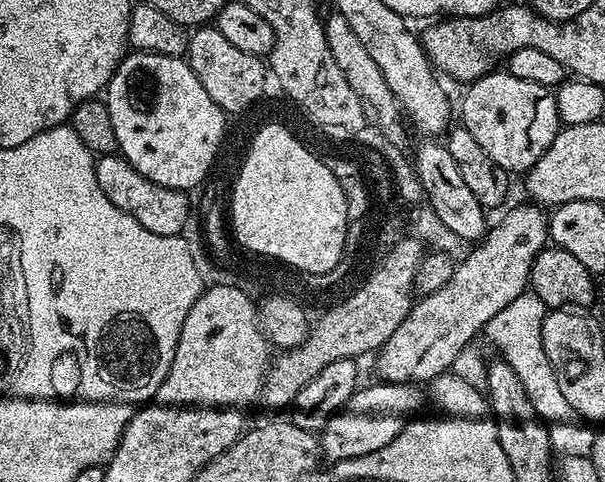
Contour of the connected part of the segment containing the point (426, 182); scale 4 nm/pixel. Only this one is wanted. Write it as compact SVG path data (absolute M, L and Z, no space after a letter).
M422 140L418 151L412 154L412 163L418 173L425 201L430 201L430 206L434 209L435 216L442 221L443 228L451 230L458 238L467 238L470 244L483 239L488 231L487 211L478 203L476 196L472 196L468 184L464 184L464 179L456 169L456 160L452 160L452 152L448 152L441 141Z

